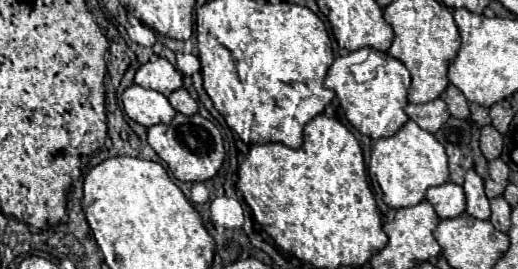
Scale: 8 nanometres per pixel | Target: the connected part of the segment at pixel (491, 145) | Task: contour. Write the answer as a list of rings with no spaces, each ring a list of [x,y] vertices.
[[[484,126],[480,130],[480,150],[486,160],[496,160],[502,152],[502,134],[494,126]]]

